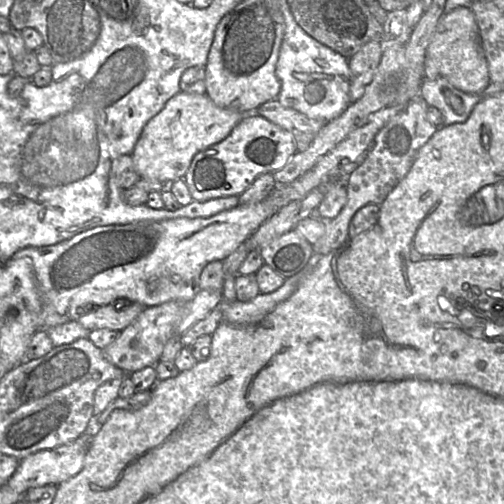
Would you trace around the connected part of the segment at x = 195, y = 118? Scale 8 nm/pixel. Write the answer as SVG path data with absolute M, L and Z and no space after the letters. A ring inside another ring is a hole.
M179 92L144 126L131 153L141 178L169 184L183 178L194 156L225 139L248 114L220 108L206 94Z

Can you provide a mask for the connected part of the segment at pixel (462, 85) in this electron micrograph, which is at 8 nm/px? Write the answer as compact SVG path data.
M458 7L442 15L426 48L425 59L431 59L439 76L462 92L479 94L490 84L478 26L469 7Z

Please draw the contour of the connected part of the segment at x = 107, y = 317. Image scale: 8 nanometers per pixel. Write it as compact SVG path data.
M116 301L114 305L115 307L112 304L99 306L80 316L77 322L89 331L95 329L122 331L145 309L138 302L127 302L123 307L121 301Z

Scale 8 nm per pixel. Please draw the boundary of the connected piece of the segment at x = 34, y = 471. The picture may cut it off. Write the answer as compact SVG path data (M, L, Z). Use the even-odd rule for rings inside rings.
M83 433L77 439L53 449L45 449L31 454L19 462L18 468L8 479L6 485L19 494L31 488L56 485L75 476L84 466L84 459L91 442L91 437Z

